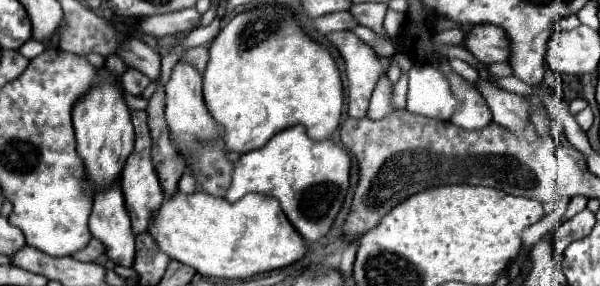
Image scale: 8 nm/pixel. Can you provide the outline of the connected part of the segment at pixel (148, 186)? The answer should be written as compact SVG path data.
M132 110L130 114L132 114L132 124L136 128L136 146L134 146L134 152L130 154L126 166L124 166L120 184L122 184L122 192L124 192L124 206L126 206L126 212L132 220L132 230L134 230L134 234L140 234L140 232L146 232L150 218L152 218L152 212L164 202L164 192L162 192L156 168L152 164L152 138L150 138L150 130L146 124L146 120L148 120L146 112Z

